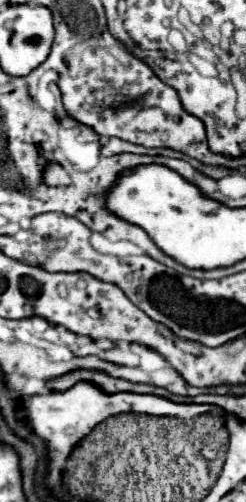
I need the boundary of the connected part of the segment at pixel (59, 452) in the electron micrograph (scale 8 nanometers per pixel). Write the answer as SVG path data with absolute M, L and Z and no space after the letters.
M76 383L68 391L54 391L48 395L34 395L28 401L22 401L20 411L24 415L24 421L34 429L34 433L46 443L48 447L48 475L46 485L54 485L56 479L62 477L62 471L68 467L68 455L74 449L74 445L86 437L98 423L104 419L118 415L118 413L148 413L148 415L168 415L168 417L180 417L190 419L192 415L202 415L204 411L212 411L212 415L222 413L220 407L214 405L184 405L184 403L172 403L158 395L136 395L136 393L116 393L108 395L100 391L92 383Z

